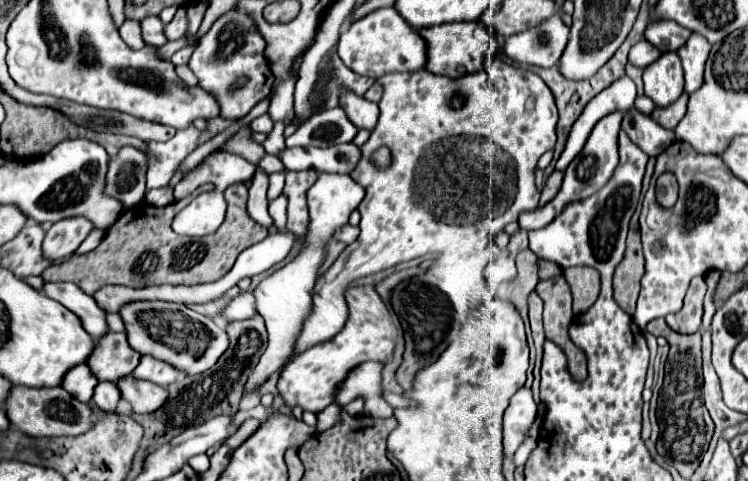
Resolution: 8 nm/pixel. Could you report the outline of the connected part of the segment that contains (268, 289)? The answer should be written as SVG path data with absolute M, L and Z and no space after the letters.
M320 174L306 196L308 196L310 222L308 222L308 228L306 228L308 232L300 238L302 240L300 250L296 252L296 256L290 262L286 262L276 272L268 274L254 288L256 308L260 312L260 316L266 320L266 328L268 328L268 348L262 354L258 366L254 368L254 372L250 374L250 378L246 382L246 390L250 390L250 392L258 390L272 374L280 372L282 366L286 364L288 356L294 352L294 346L296 346L296 340L302 332L302 326L308 320L312 306L314 306L312 290L314 290L314 284L320 278L318 270L326 260L328 242L334 240L334 234L348 224L352 210L356 210L358 204L362 202L362 198L364 198L364 188L358 182L354 182L350 176Z

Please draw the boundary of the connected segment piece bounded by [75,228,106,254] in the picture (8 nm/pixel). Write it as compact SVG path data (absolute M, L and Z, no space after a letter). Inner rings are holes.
M93 228L92 231L87 236L87 238L78 247L75 253L85 254L94 250L94 248L96 248L100 244L100 242L104 239L105 235L106 231L98 228Z

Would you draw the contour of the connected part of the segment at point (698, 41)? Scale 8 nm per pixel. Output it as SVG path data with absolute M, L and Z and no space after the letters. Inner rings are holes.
M692 34L690 40L686 42L686 46L682 46L678 50L678 56L682 60L682 68L684 68L684 80L686 86L684 90L688 94L692 94L694 90L698 90L704 82L704 64L706 58L710 54L710 44L706 42L706 38Z

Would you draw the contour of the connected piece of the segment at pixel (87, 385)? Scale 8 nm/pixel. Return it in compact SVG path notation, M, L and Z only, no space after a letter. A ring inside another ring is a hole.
M76 366L76 370L70 370L70 374L66 374L66 382L62 382L62 388L68 394L74 394L74 398L78 398L80 402L90 402L96 384L98 378L88 366Z

